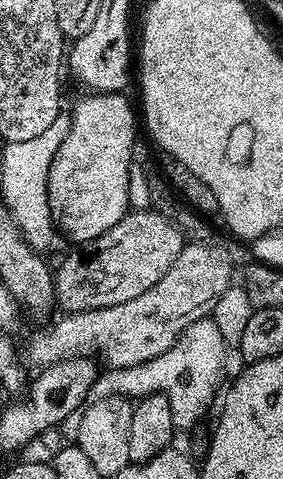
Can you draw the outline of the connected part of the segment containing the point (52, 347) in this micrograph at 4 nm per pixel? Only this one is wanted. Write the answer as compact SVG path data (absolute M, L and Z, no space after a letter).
M184 243L164 277L143 294L138 294L137 298L109 306L108 309L60 315L56 324L33 335L27 349L22 349L22 359L27 359L26 367L42 370L63 360L76 356L92 357L93 352L99 352L98 359L103 359L106 367L114 370L137 366L165 354L165 350L169 350L169 346L173 346L173 342L177 342L179 335L193 326L193 322L208 319L212 315L218 298L233 284L232 257L215 247L214 243Z

